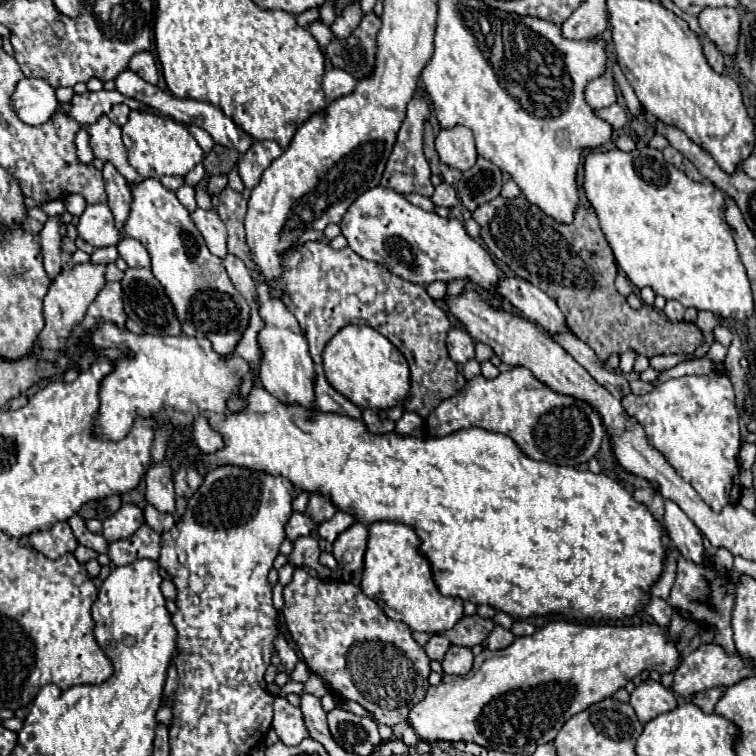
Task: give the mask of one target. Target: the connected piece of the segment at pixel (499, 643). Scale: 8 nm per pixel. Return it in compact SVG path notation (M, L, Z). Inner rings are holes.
M496 625L496 629L492 629L492 633L482 641L482 647L490 649L490 651L498 651L498 649L508 647L512 641L514 641L514 635L510 631L502 629L500 625Z

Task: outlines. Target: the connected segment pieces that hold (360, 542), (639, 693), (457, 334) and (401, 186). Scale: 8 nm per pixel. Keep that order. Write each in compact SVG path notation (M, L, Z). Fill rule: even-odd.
M354 523L350 529L346 529L344 533L338 535L336 543L334 543L334 551L332 555L336 557L338 565L342 569L348 569L350 573L360 573L364 567L364 553L366 553L366 541L368 541L368 527L364 523ZM350 551L352 553L352 563L344 561L344 553Z
M648 679L636 685L636 689L630 695L630 705L634 707L638 719L642 723L648 723L658 715L676 709L676 697L672 689L664 687L660 681Z
M452 327L448 331L446 345L448 345L448 353L450 353L452 361L464 365L466 361L474 359L474 339L470 337L470 333L466 329Z
M420 93L416 95L410 103L408 103L408 111L406 111L406 119L398 131L398 139L394 145L394 151L386 163L384 175L382 175L382 185L396 189L398 193L418 193L418 195L426 195L430 197L434 193L434 187L430 183L430 165L424 157L422 151L422 135L424 135L424 123L430 119L430 105L426 101L426 97Z

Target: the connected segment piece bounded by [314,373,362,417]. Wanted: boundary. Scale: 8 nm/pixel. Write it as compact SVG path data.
M324 373L316 375L316 405L324 409L324 413L348 413L348 417L362 417L362 409L350 403L344 395L340 395L324 377Z

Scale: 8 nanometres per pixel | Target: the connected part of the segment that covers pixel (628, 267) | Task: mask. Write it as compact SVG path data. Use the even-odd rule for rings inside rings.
M650 147L634 149L630 153L624 153L620 149L594 151L586 157L584 169L586 197L600 219L600 227L614 251L618 267L638 289L650 287L656 295L662 295L664 299L676 299L684 307L712 311L720 317L732 317L742 321L754 315L750 281L732 239L732 229L724 221L724 191L716 189L710 181L692 181L684 171L666 163L662 151Z

